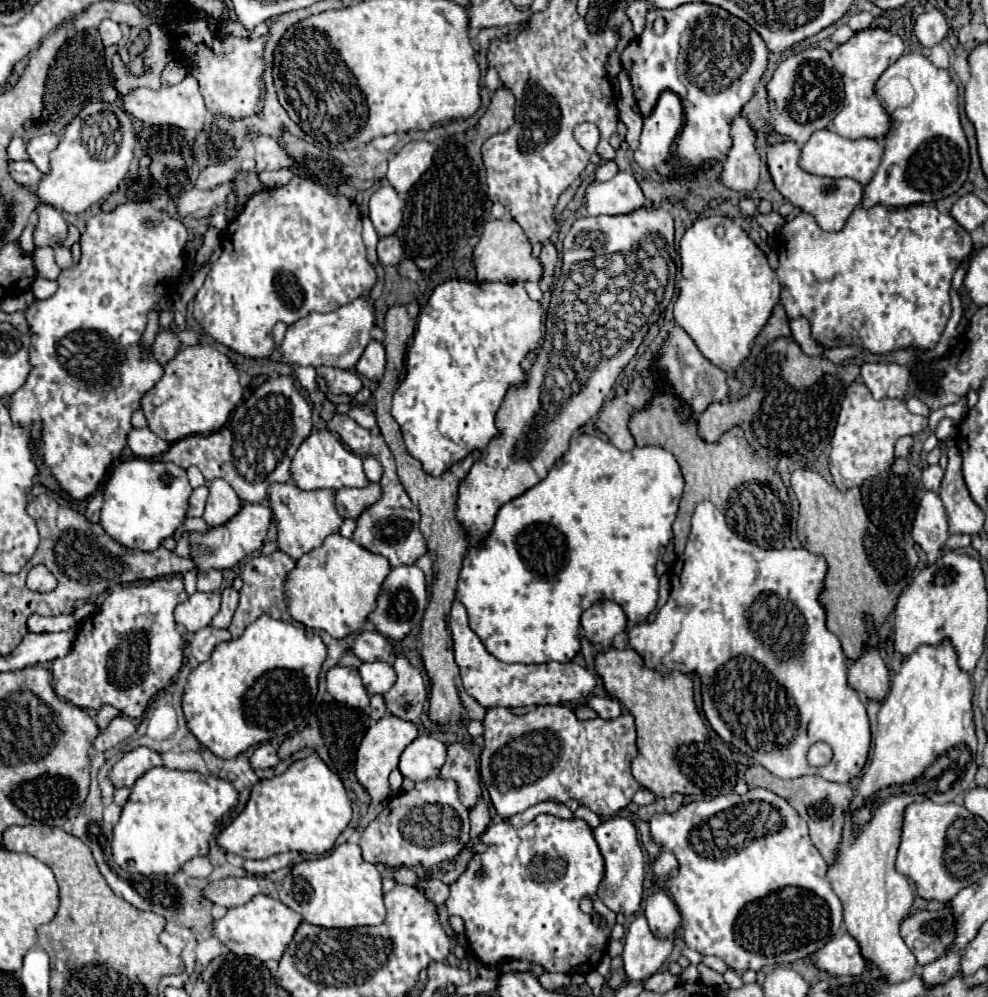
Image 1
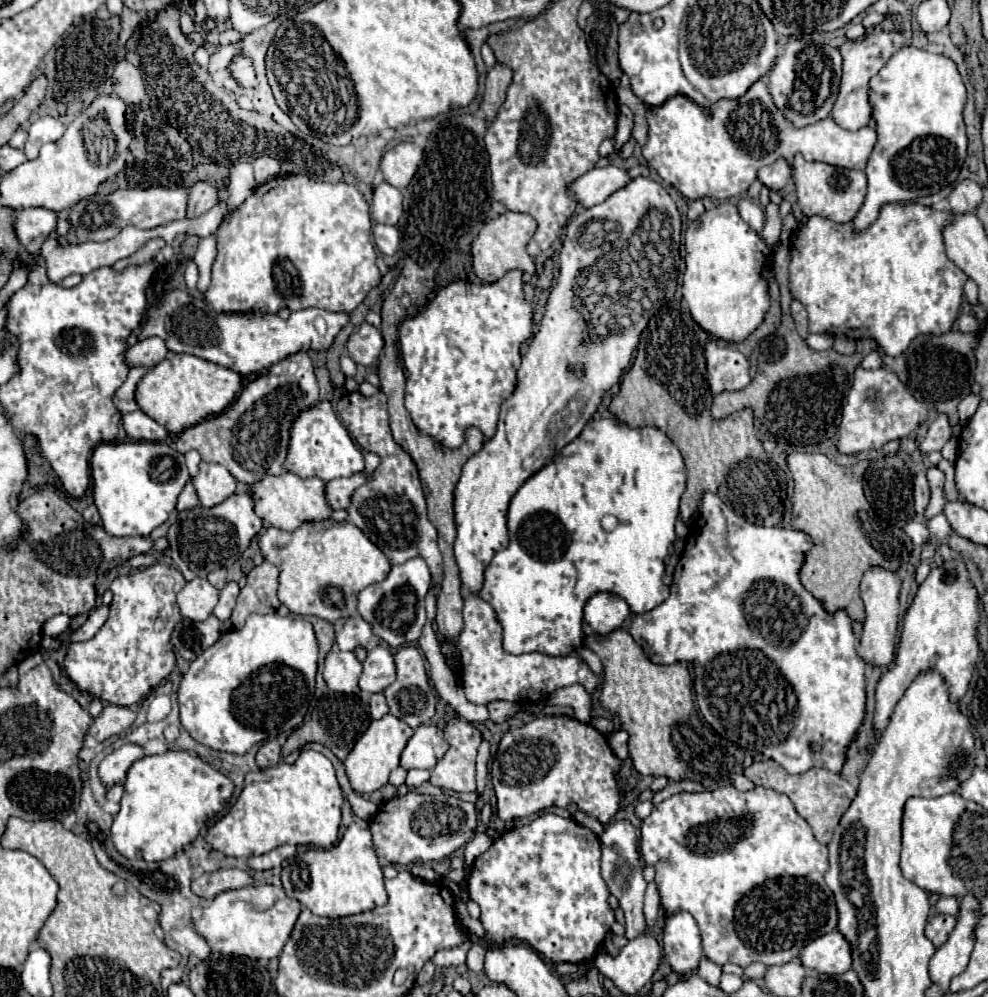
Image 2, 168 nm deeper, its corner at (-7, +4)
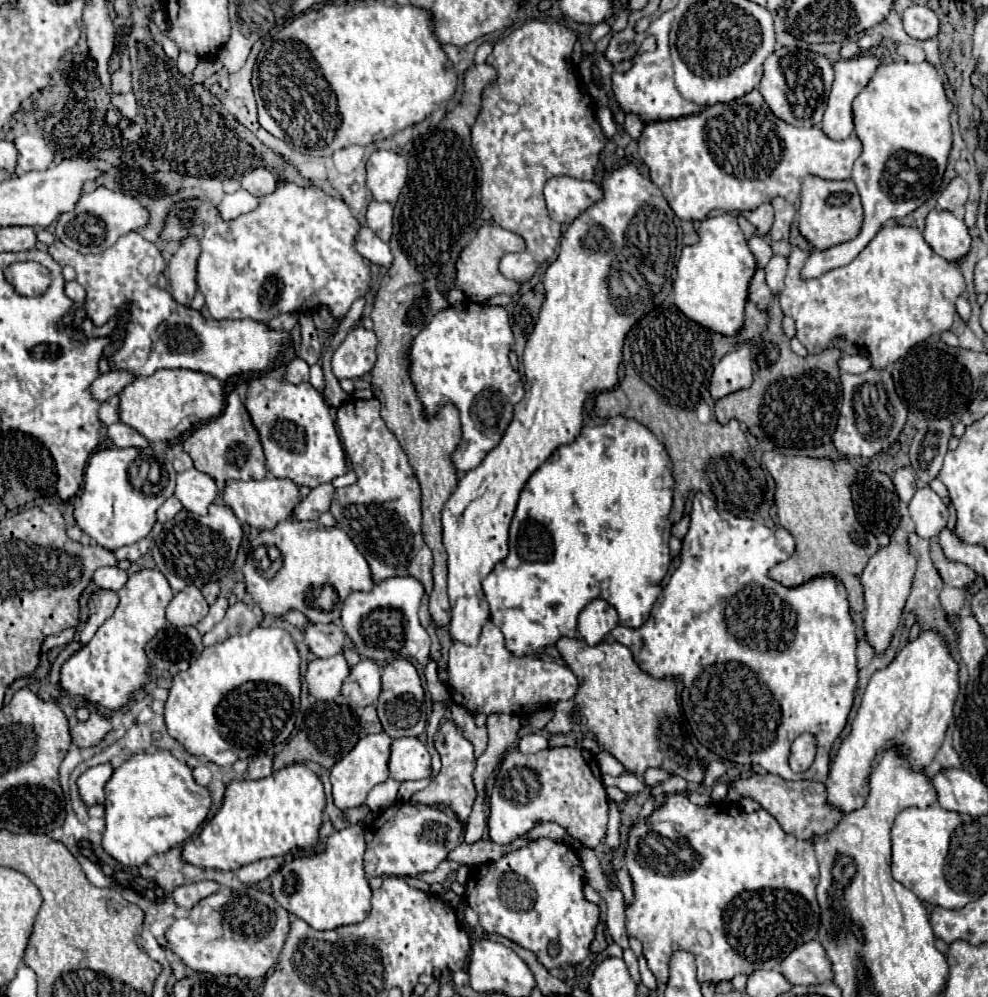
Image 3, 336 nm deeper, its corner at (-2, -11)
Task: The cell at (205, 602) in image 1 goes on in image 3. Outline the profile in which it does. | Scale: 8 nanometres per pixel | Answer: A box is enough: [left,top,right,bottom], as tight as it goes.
[167,587,209,627]

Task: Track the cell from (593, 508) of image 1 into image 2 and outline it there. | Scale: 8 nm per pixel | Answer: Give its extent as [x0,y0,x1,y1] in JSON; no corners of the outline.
[478,420,686,656]

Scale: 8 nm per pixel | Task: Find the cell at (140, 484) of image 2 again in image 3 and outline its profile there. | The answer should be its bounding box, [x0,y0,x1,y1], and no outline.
[73,445,175,551]

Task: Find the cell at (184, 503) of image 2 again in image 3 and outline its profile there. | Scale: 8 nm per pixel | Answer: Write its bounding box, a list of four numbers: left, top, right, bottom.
[157,497,183,523]

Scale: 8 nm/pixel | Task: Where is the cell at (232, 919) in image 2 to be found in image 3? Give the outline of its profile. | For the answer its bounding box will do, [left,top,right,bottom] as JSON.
[165,887,289,979]

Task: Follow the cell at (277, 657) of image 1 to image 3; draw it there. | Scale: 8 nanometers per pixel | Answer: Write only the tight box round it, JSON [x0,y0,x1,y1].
[165,627,301,765]

